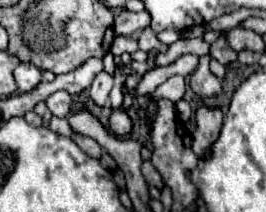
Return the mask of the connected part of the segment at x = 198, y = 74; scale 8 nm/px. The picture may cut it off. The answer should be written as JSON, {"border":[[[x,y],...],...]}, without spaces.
{"border":[[[200,58],[200,64],[196,68],[196,72],[190,76],[190,88],[202,96],[202,98],[210,98],[220,94],[222,90],[222,82],[210,72],[208,68],[208,58]]]}

